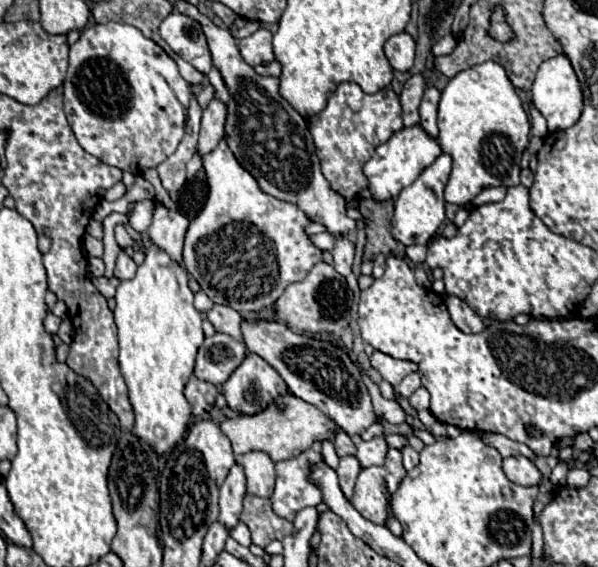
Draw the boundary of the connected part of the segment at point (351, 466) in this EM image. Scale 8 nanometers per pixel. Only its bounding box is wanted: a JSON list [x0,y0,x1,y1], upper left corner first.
[337,457,361,501]

